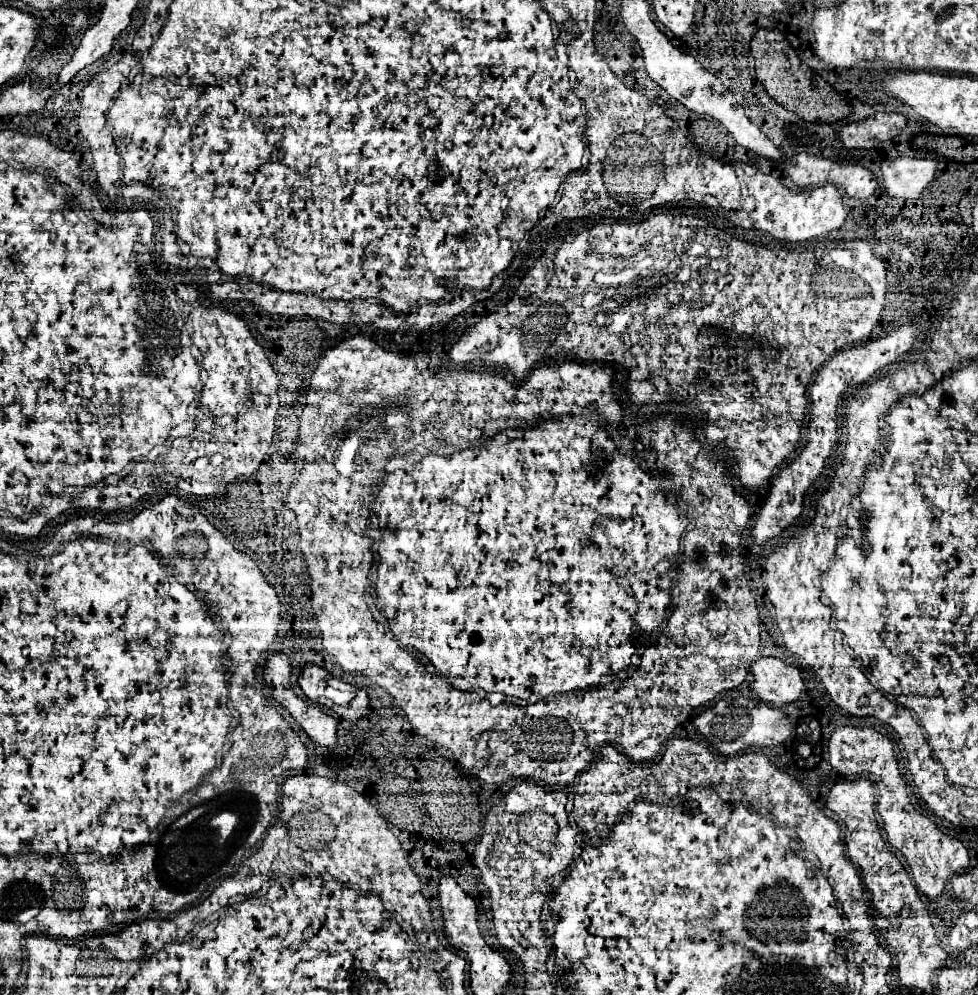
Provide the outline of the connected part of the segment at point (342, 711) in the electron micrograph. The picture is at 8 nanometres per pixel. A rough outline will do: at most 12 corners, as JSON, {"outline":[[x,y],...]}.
{"outline":[[365,690],[347,706],[331,706],[343,720],[359,720],[369,712]]}

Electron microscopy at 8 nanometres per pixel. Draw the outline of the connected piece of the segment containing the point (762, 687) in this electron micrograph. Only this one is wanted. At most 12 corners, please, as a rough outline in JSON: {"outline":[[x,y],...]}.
{"outline":[[779,658],[751,666],[757,696],[773,706],[795,702],[801,672]]}

